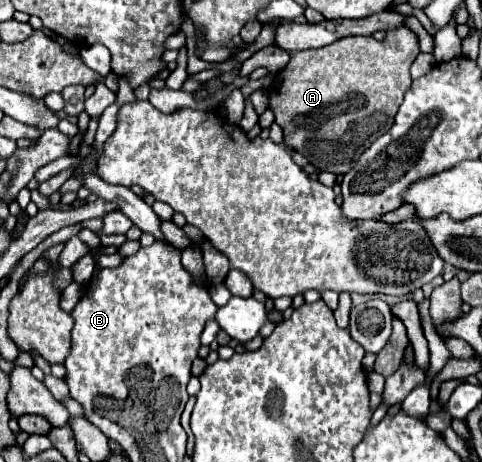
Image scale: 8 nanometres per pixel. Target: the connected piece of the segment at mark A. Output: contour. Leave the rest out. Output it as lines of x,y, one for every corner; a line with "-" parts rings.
408,27
388,31
384,41
376,41
374,37
344,37
320,49
292,53
290,63
274,75
274,81
268,87
268,107
284,131
284,143
302,153
312,165
314,157
340,157
334,163
334,171
350,171
372,141
392,127
392,119
404,99
404,93
412,85
410,65
418,53
418,37

